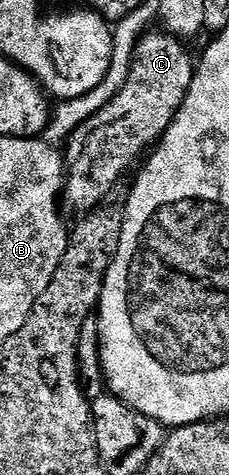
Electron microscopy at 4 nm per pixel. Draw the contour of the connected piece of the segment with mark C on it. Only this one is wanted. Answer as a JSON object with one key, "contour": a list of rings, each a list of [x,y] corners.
{"contour":[[[164,29],[146,31],[132,48],[129,76],[123,89],[75,129],[63,151],[67,168],[63,199],[77,213],[88,213],[102,206],[117,182],[142,162],[146,152],[160,144],[187,97],[187,89],[191,89],[195,59],[185,47],[188,46],[182,40]]]}

